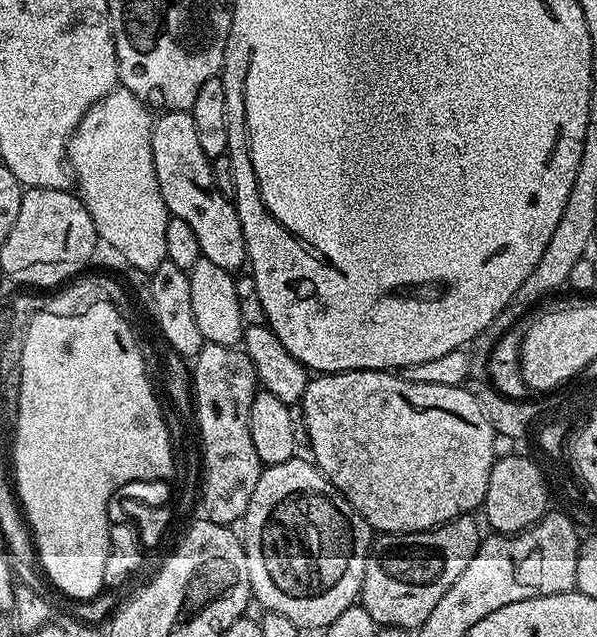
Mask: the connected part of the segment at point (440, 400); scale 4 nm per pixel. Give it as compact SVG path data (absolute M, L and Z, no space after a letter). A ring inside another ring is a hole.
M345 370L339 374L318 374L311 377L304 388L300 403L302 414L306 417L304 434L310 437L312 461L321 470L322 475L336 487L352 504L352 508L375 531L384 534L411 534L421 530L437 530L454 518L469 515L483 505L488 492L488 476L492 472L496 457L493 452L494 429L490 415L462 386L445 386L444 384L416 384L404 380L397 373L388 370Z

